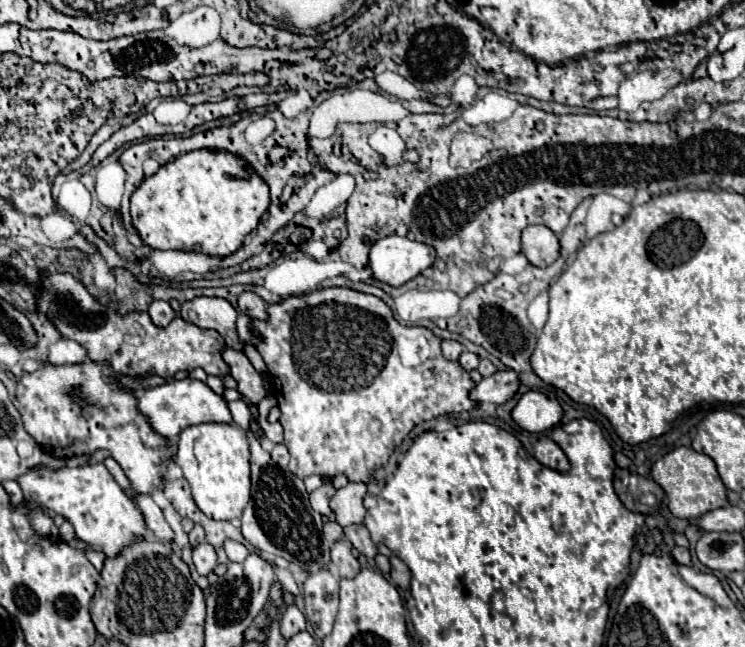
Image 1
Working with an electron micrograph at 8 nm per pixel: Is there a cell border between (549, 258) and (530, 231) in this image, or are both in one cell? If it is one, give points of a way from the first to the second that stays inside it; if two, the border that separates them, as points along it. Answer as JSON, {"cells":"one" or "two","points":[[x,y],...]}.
{"cells":"one","points":[[544,244]]}

